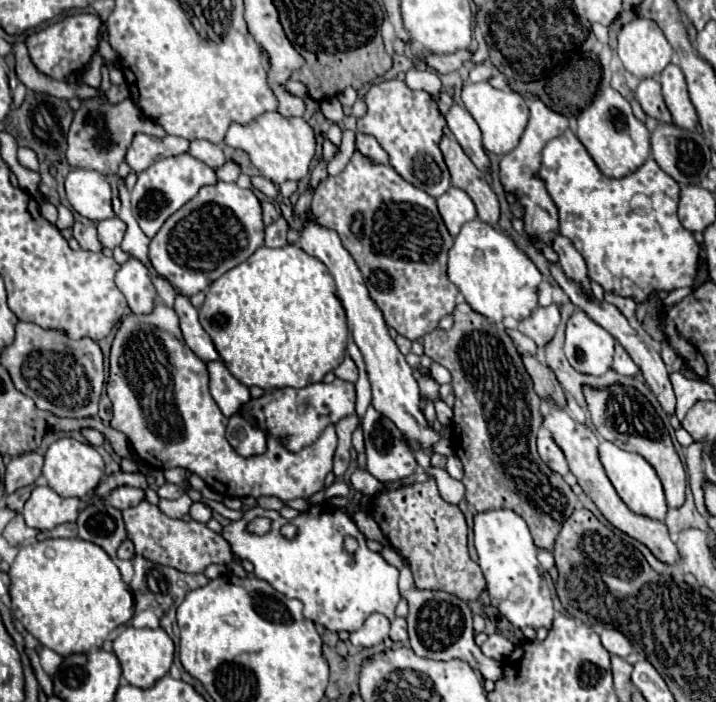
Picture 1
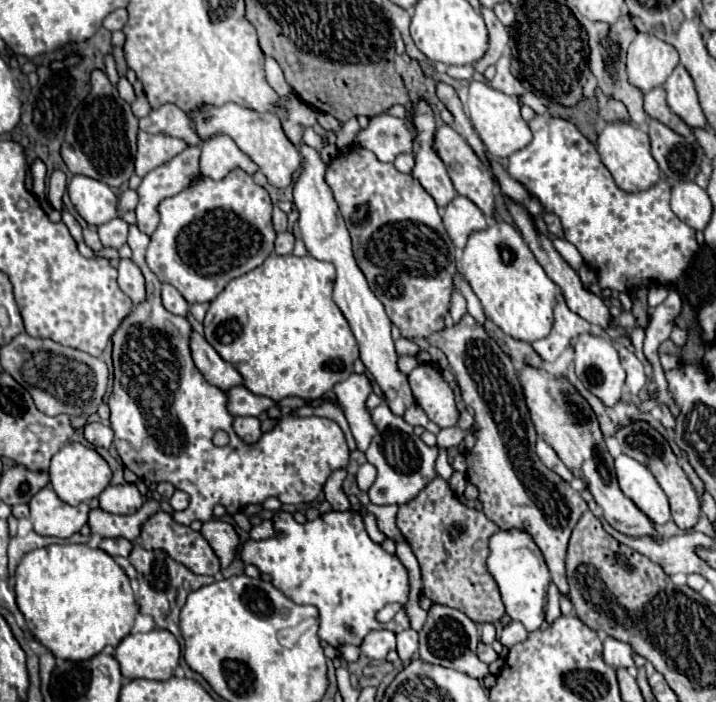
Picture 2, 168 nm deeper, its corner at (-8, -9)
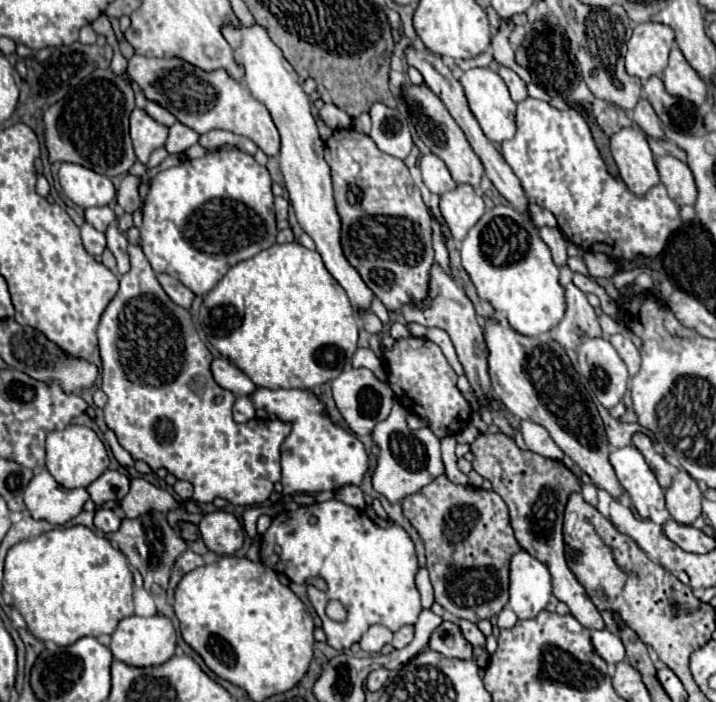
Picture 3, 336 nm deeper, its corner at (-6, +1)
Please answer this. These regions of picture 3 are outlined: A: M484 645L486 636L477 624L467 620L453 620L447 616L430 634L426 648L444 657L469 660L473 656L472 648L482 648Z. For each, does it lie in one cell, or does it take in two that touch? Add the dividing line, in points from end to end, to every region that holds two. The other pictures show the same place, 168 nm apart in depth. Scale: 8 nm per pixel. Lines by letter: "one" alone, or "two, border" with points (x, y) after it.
A: two, border (458, 621), (463, 636), (473, 646)

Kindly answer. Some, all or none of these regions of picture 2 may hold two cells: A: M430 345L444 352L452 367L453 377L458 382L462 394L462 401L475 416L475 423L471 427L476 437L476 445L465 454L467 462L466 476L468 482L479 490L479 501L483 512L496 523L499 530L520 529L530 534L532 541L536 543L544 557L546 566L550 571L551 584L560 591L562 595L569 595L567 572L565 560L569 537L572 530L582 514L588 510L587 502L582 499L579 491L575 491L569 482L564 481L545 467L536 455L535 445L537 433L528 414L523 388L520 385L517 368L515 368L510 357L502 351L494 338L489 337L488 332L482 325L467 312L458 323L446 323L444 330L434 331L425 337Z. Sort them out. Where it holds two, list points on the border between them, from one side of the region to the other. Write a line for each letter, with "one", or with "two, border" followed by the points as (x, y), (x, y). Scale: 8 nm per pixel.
A: one

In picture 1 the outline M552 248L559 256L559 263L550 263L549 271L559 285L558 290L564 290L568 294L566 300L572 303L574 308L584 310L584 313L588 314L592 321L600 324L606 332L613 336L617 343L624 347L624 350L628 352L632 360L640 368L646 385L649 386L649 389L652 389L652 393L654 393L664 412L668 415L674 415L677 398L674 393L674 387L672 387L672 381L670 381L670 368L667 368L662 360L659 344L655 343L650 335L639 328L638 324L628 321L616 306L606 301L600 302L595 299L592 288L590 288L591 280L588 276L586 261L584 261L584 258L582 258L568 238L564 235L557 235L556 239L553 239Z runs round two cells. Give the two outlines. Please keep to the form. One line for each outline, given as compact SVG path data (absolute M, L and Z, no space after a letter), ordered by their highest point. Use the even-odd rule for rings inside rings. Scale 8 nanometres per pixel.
M557 235L556 239L553 239L552 248L559 256L559 266L566 278L574 282L588 297L588 300L594 301L588 267L576 247L564 235Z
M550 263L549 271L551 276L556 280L558 290L564 290L568 294L568 302L572 303L574 308L584 310L585 314L588 314L589 318L592 318L592 321L596 324L600 324L606 332L609 332L613 336L617 343L620 343L624 347L624 350L628 352L635 364L640 368L641 374L644 377L645 383L649 386L649 389L652 389L652 393L657 398L660 406L662 406L666 414L675 414L677 398L674 393L674 387L672 387L672 381L670 381L670 368L667 368L662 360L662 355L659 352L659 344L655 343L650 335L645 333L643 329L639 328L638 324L628 321L622 312L611 303L606 301L594 301L588 300L588 297L584 295L584 292L580 290L577 285L568 280L564 275L564 272L560 269L559 263L553 264Z

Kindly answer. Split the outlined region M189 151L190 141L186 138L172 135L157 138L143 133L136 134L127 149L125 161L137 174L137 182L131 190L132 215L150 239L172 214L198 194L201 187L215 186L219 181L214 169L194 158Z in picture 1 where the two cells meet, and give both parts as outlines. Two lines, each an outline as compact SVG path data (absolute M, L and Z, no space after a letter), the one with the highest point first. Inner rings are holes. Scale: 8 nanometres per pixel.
M141 133L136 134L132 139L125 161L134 173L140 174L160 159L186 154L189 151L190 141L186 138L172 135L157 138Z
M190 153L170 156L152 163L152 166L137 174L137 182L131 190L131 211L142 232L152 239L164 222L180 210L185 202L192 200L201 187L215 186L219 178L213 168L208 167Z

